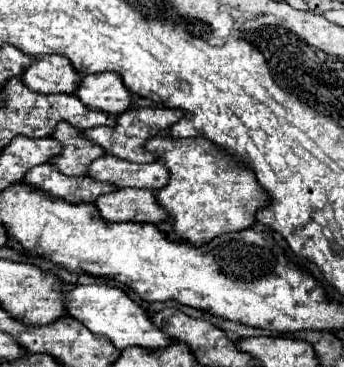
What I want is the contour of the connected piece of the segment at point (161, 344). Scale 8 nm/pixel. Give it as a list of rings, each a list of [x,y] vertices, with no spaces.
[[[93,284],[93,286],[69,286],[65,290],[65,306],[69,316],[85,324],[93,334],[107,336],[119,350],[129,346],[141,346],[147,350],[161,350],[173,344],[173,338],[163,334],[151,320],[151,316],[135,302],[127,292],[117,286]]]

